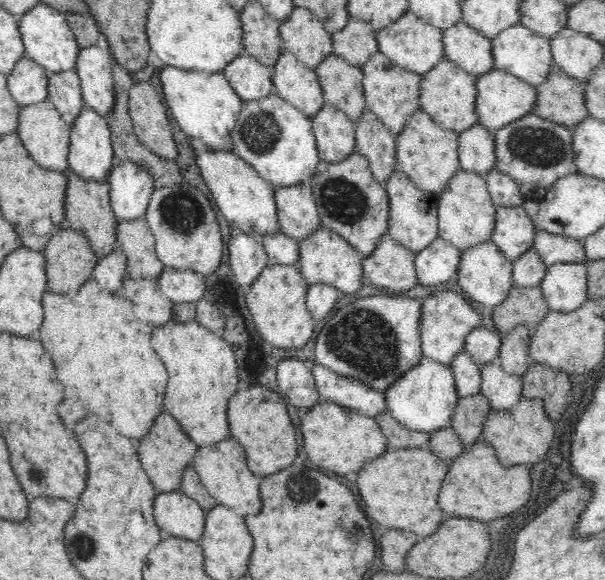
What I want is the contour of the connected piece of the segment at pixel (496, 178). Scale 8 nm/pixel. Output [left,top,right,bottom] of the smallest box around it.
[484,168,525,208]

